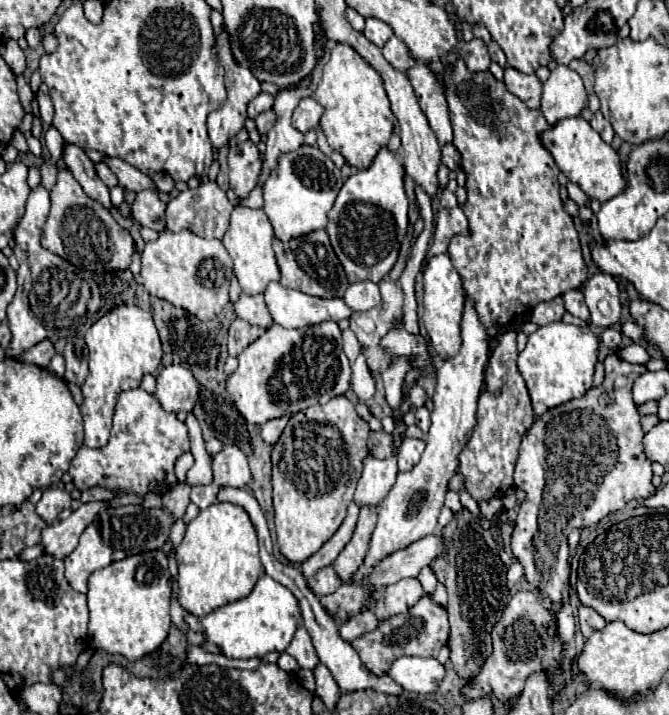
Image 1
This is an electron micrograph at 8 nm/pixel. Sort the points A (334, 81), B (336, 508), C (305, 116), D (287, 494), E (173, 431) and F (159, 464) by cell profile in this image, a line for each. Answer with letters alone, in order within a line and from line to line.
A
B D
C
E F

